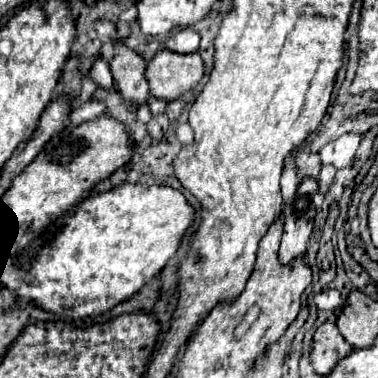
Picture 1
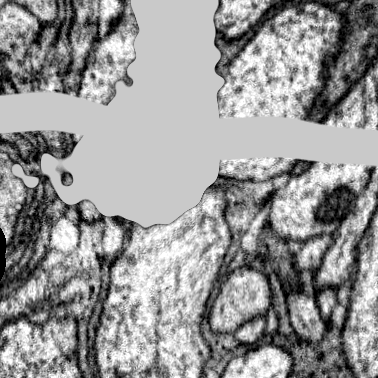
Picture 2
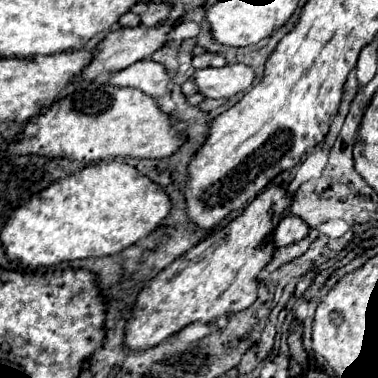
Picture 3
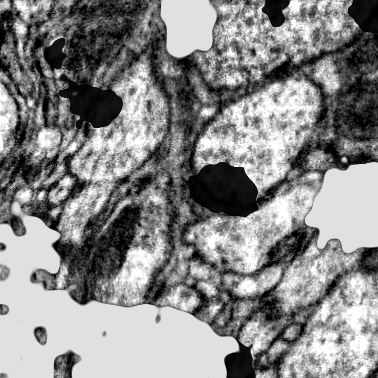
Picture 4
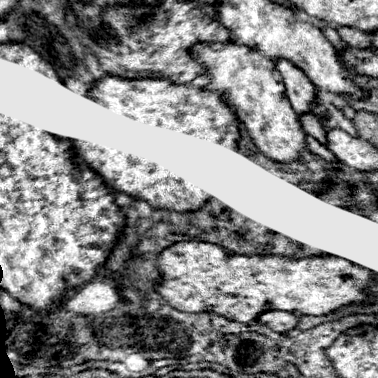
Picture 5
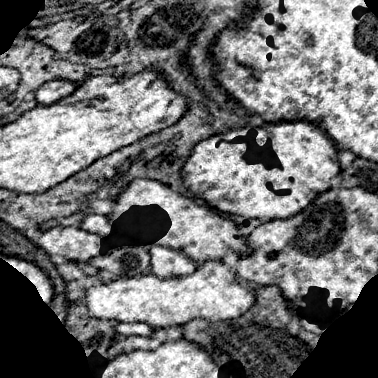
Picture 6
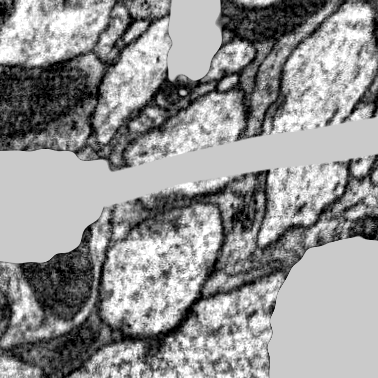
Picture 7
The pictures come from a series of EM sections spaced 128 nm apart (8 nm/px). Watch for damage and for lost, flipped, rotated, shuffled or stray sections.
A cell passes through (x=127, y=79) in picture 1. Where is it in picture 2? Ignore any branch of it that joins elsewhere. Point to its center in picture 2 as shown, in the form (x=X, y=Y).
(x=303, y=314)

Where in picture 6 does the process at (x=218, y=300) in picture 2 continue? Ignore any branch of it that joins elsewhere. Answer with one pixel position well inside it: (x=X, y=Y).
(x=71, y=242)

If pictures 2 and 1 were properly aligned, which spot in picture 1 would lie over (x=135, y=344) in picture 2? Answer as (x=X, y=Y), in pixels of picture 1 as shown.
(x=304, y=52)

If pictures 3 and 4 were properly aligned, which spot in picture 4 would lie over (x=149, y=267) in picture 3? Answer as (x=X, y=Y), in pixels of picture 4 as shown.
(x=192, y=100)

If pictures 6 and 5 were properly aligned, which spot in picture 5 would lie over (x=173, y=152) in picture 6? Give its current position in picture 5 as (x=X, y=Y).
(x=220, y=226)

